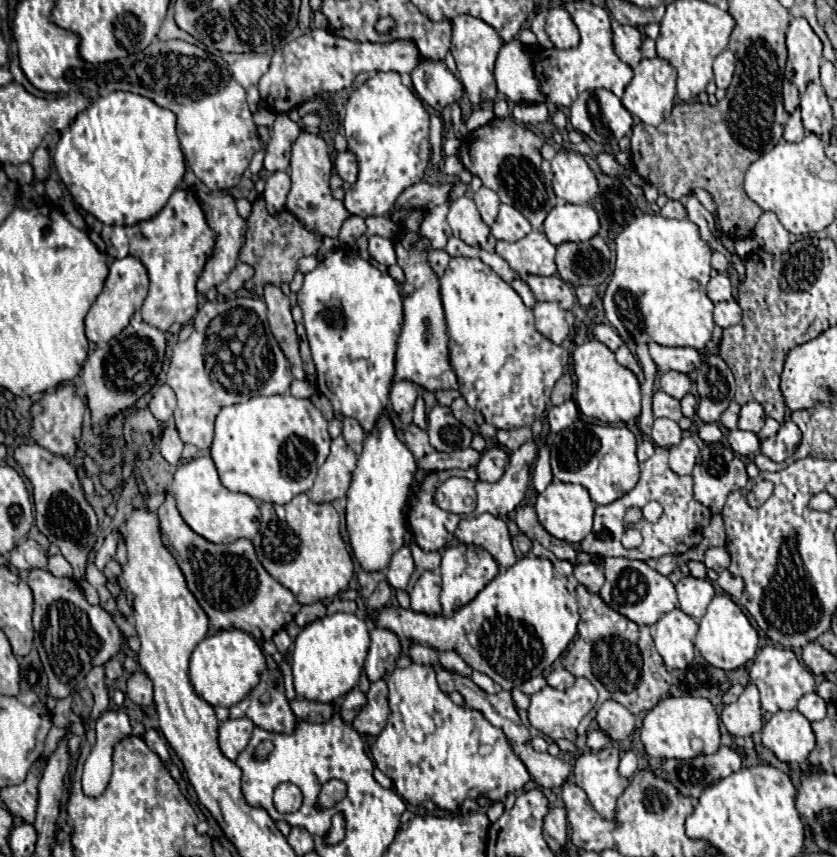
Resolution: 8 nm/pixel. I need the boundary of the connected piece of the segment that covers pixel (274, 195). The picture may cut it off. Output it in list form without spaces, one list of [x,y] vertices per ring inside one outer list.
[[[274,172],[266,180],[266,190],[264,190],[264,200],[268,212],[276,216],[276,212],[282,212],[286,206],[286,196],[290,192],[290,176],[288,172]]]

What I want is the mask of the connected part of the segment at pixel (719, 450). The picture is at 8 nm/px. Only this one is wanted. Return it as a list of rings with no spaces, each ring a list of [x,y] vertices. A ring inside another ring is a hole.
[[[722,442],[704,444],[700,448],[700,458],[698,458],[698,464],[694,466],[692,476],[694,476],[694,496],[696,496],[696,500],[700,504],[704,504],[706,508],[710,508],[714,514],[722,512],[722,506],[724,506],[730,492],[744,488],[746,482],[748,482],[744,462]]]

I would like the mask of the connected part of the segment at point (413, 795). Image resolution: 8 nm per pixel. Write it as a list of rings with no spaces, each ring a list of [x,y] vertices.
[[[410,664],[406,668],[394,668],[386,676],[386,682],[390,688],[390,716],[386,728],[380,732],[370,752],[376,768],[380,768],[394,782],[394,790],[406,802],[410,802],[412,806],[420,806],[422,802],[432,800],[438,808],[456,814],[466,798],[474,800],[478,796],[488,796],[492,802],[496,802],[502,800],[508,792],[522,790],[524,784],[530,780],[524,762],[516,756],[504,732],[492,726],[480,710],[454,704],[448,694],[438,688],[436,670],[432,666]]]

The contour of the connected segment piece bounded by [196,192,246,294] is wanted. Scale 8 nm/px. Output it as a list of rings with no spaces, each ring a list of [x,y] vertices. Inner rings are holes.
[[[198,192],[198,198],[202,200],[202,208],[204,208],[204,212],[206,212],[208,226],[218,234],[214,254],[212,254],[210,260],[206,262],[206,268],[204,268],[204,272],[202,272],[202,276],[198,278],[198,284],[196,284],[198,294],[204,294],[204,292],[208,292],[210,288],[222,284],[222,282],[228,278],[228,272],[232,272],[232,268],[236,266],[236,262],[238,262],[238,252],[240,252],[240,248],[244,246],[246,220],[240,218],[240,214],[238,214],[238,210],[236,210],[236,202],[234,202],[234,198],[232,198],[230,194]]]

